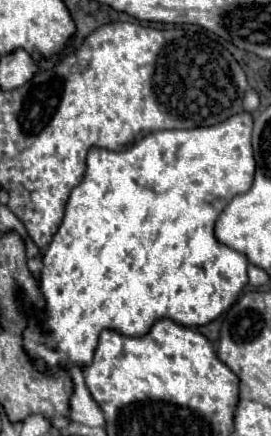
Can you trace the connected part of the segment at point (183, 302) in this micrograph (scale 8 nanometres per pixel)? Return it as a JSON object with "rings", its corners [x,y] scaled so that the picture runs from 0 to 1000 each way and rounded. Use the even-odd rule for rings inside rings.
{"rings":[[[897,255],[875,259],[801,287],[771,287],[771,291],[720,291],[720,296],[616,296],[616,300],[572,300],[535,310],[520,323],[491,328],[483,337],[454,342],[454,346],[402,346],[380,337],[336,337],[321,351],[321,397],[306,406],[306,415],[262,438],[262,452],[247,461],[240,475],[240,498],[232,511],[218,516],[181,571],[159,585],[159,635],[151,635],[151,667],[159,681],[173,681],[173,745],[188,745],[188,764],[203,764],[203,773],[144,773],[144,745],[114,745],[92,755],[92,800],[100,810],[114,810],[129,837],[144,837],[144,846],[166,842],[232,842],[247,846],[247,828],[277,828],[292,842],[336,833],[343,823],[343,805],[358,796],[358,778],[365,764],[380,755],[424,755],[454,768],[498,768],[520,773],[535,768],[557,745],[601,727],[638,732],[646,741],[727,741],[727,750],[764,745],[771,736],[786,736],[793,727],[808,727],[830,709],[845,709],[889,663],[911,654],[911,589],[867,571],[845,571],[838,562],[808,557],[793,548],[793,507],[808,498],[808,489],[830,479],[830,470],[867,452],[889,447],[897,438],[919,438],[919,429],[934,424],[934,401],[941,401],[941,365],[934,365],[934,342],[926,342],[926,300],[934,300],[934,264]]]}

